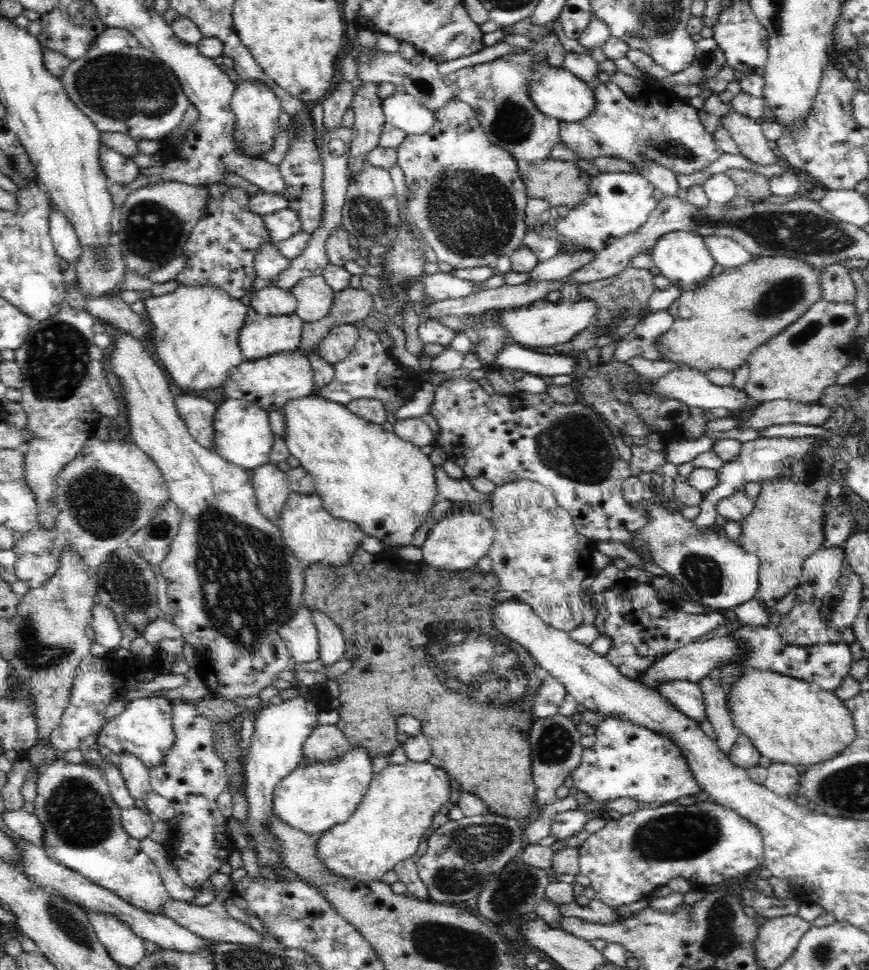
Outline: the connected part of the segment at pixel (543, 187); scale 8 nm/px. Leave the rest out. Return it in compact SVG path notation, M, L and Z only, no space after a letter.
M546 159L522 164L520 178L526 185L527 195L546 200L550 206L576 208L590 194L590 178L573 161Z

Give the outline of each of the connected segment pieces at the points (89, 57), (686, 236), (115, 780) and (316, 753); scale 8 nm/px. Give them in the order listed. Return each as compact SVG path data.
M106 27L84 56L71 61L60 80L69 99L92 119L100 132L121 132L136 142L143 139L165 141L172 130L180 126L184 112L191 104L172 69L123 28Z
M677 230L661 236L652 247L651 255L660 273L670 280L670 284L678 286L682 291L702 285L715 265L704 237L687 230Z
M92 749L84 753L84 756L87 760L91 760L91 762L97 764L98 769L104 773L114 802L121 809L132 808L132 806L135 806L134 799L130 796L128 787L125 785L124 777L119 767L114 767L114 765L110 765L110 763L104 761L105 753L105 751L96 751Z
M319 724L305 740L303 760L328 762L344 754L351 746L336 724Z

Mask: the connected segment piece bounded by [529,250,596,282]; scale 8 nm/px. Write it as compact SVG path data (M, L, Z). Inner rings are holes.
M578 250L566 254L558 253L554 258L546 262L539 262L534 270L529 272L529 280L540 282L540 280L562 280L570 276L575 270L588 264L596 252Z

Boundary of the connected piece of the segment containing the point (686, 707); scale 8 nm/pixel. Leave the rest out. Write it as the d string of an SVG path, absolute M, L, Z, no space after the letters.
M680 679L662 682L658 691L688 718L700 723L707 717L704 693L695 682Z

